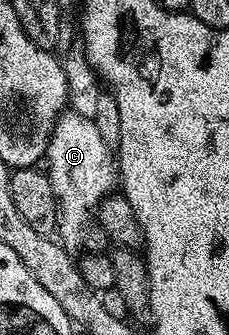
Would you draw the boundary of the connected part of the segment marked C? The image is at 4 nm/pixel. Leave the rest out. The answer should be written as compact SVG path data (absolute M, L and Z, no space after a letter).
M70 111L60 113L47 140L45 172L53 187L57 210L57 237L64 249L74 251L83 241L87 220L117 185L117 157L101 139L95 118Z

